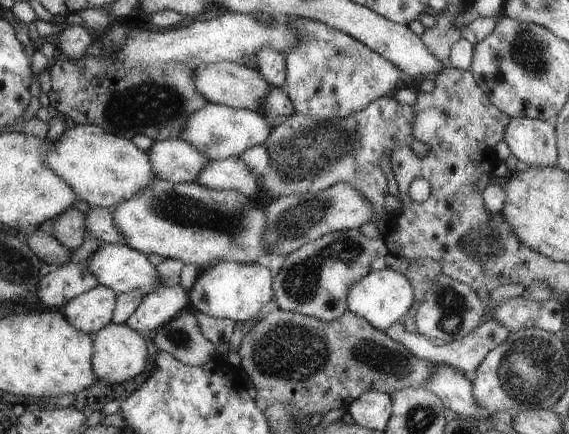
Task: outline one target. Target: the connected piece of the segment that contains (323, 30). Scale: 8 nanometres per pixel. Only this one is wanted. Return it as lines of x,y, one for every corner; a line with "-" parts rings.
286,17
301,35
301,43
286,53
284,91
294,111
319,119
343,119
363,111
378,97
394,93
402,73
390,60
371,51
354,36
330,28
317,20

